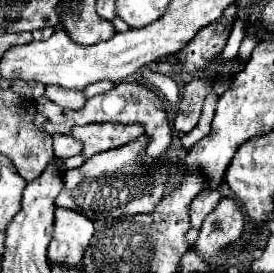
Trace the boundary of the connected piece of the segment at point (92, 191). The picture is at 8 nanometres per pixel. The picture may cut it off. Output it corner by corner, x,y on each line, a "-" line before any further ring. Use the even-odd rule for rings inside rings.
142,135
130,145
110,149
90,157
82,167
70,169
64,173
64,189
56,199
56,207
66,207
76,213
82,213
90,221
118,219
122,215
150,213
162,199
168,179
172,175
168,153
162,159
150,159
146,155
148,137

